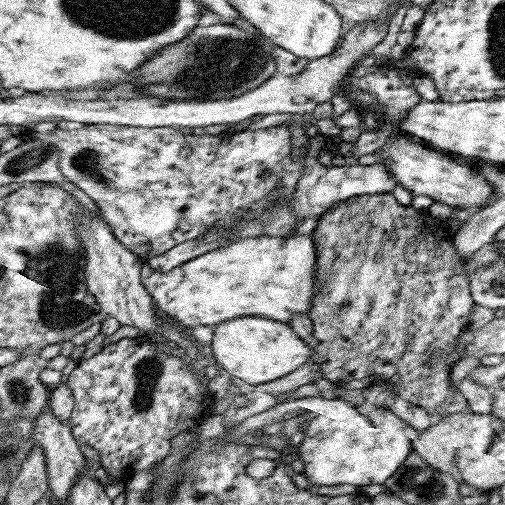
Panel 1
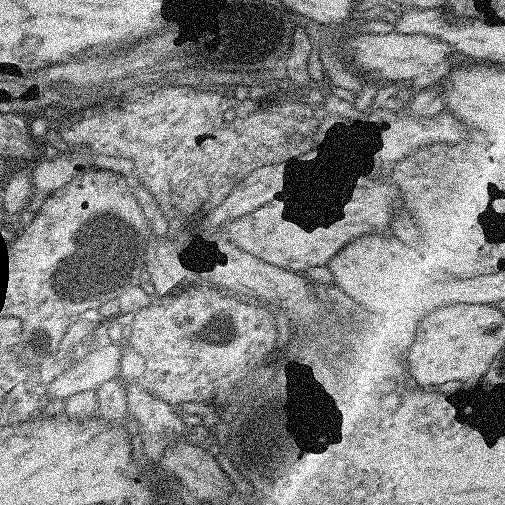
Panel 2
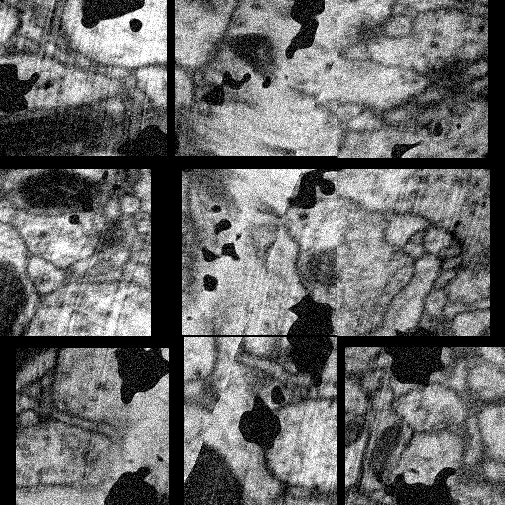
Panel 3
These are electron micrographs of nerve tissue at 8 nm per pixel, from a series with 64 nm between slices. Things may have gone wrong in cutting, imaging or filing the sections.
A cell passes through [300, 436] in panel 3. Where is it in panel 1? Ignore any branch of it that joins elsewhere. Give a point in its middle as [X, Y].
[352, 444]

